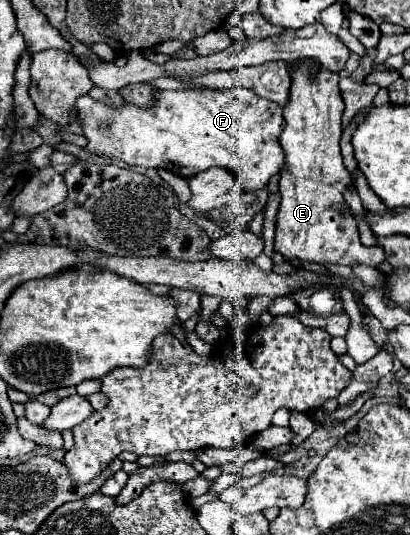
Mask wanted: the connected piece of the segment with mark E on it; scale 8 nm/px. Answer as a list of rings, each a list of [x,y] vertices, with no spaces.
[[[308,66],[294,68],[292,74],[292,88],[290,88],[290,102],[284,108],[286,128],[280,136],[280,144],[286,154],[286,168],[280,174],[280,210],[278,210],[278,222],[276,222],[276,242],[274,248],[278,254],[284,256],[284,260],[302,260],[302,262],[318,262],[318,264],[366,264],[366,266],[380,266],[386,262],[382,246],[364,246],[360,242],[360,232],[356,226],[356,220],[350,218],[352,210],[344,200],[344,192],[352,188],[352,176],[344,166],[342,154],[340,154],[340,134],[342,134],[342,112],[344,102],[338,88],[338,74],[332,74],[324,68],[320,72],[310,76]]]

